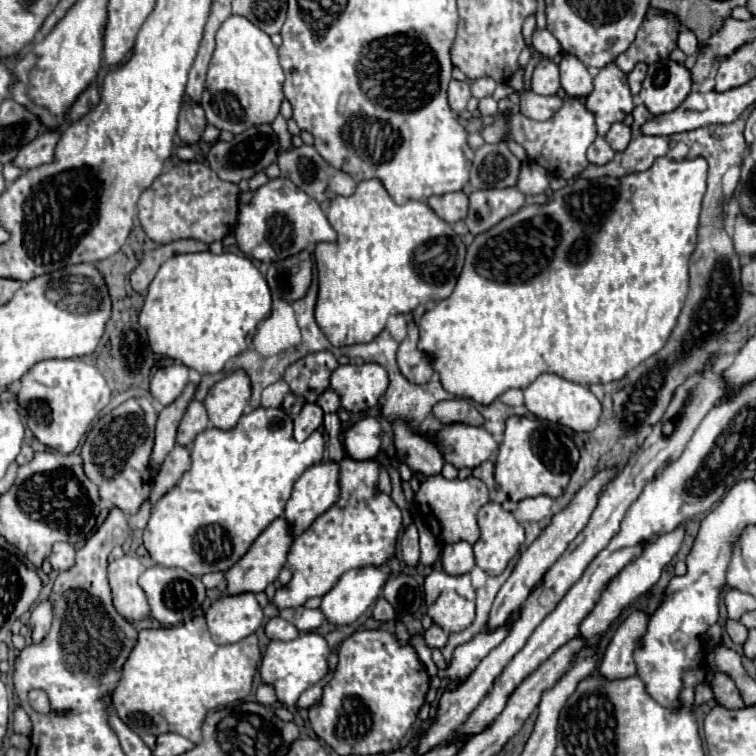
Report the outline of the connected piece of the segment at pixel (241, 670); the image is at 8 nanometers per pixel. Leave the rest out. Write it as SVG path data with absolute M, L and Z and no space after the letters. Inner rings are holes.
M203 616L191 618L189 622L183 622L181 626L173 626L173 628L141 630L139 640L131 656L127 658L119 684L113 692L113 706L119 718L139 736L145 736L145 734L159 736L165 732L177 732L189 738L193 744L199 744L201 724L205 720L205 714L211 708L222 708L235 700L245 698L251 692L253 676L257 672L259 660L261 660L261 650L257 646L255 634L231 646L217 646L209 636Z

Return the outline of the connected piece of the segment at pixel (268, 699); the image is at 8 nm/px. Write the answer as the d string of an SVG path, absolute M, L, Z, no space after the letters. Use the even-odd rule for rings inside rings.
M261 684L257 688L257 702L263 704L263 706L273 706L277 702L277 696L275 696L275 690L271 686L265 686Z

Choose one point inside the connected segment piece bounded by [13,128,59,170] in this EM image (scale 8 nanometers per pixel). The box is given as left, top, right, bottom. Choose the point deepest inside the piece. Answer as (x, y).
(42, 149)

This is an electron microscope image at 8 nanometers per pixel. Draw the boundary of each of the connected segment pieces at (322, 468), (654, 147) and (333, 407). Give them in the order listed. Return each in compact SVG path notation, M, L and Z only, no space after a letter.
M327 460L313 464L295 482L293 496L287 502L285 518L295 536L305 532L317 516L327 512L339 498L339 462Z
M639 136L633 138L625 152L615 152L615 158L603 166L589 164L581 178L601 178L613 176L621 178L631 172L643 172L651 168L651 164L669 152L669 138L667 136Z
M327 388L327 390L317 398L317 404L323 408L325 414L337 412L337 408L339 408L339 396L337 396L331 388Z

